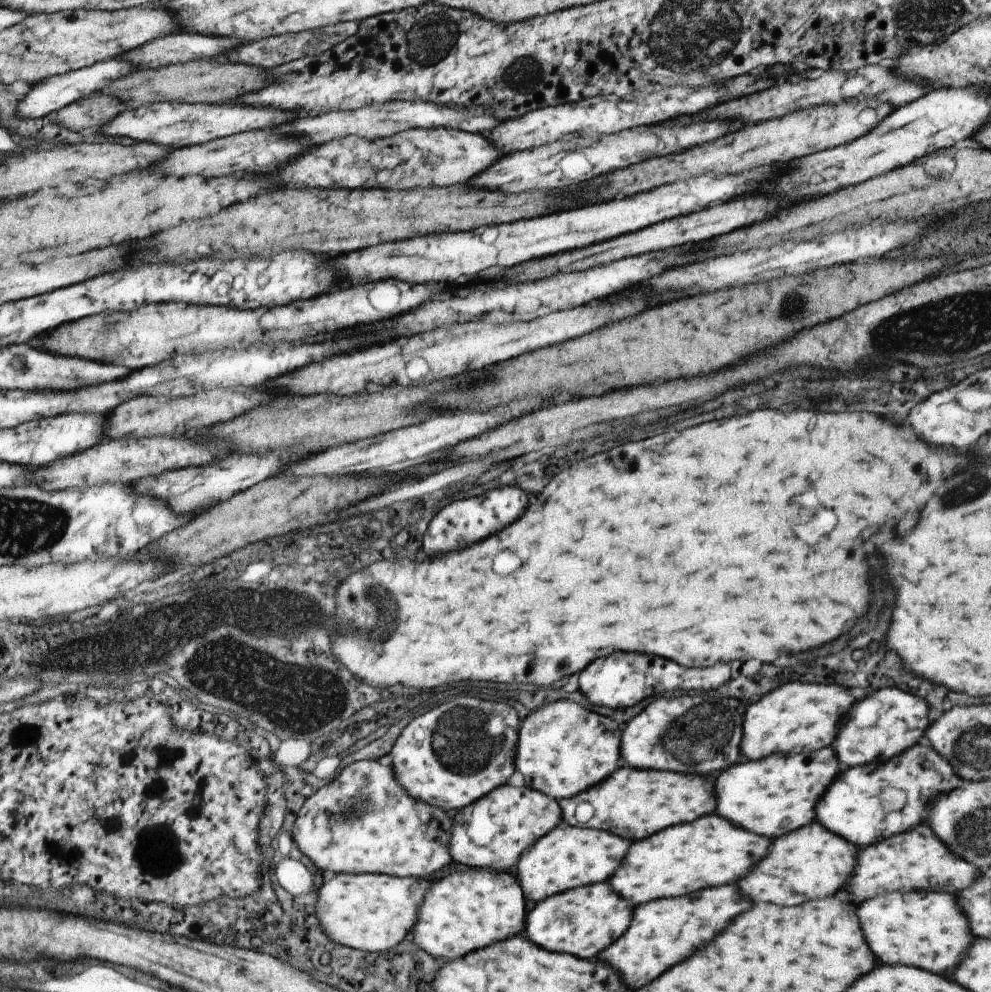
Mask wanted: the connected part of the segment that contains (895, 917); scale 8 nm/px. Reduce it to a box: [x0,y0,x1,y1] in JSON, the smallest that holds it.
[858,891,975,976]

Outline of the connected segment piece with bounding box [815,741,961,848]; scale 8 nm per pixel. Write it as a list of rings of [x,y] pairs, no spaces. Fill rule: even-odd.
[[[926,741],[918,742],[891,759],[866,766],[847,766],[831,782],[816,806],[818,822],[834,834],[860,848],[878,844],[891,836],[905,833],[926,820],[929,806],[940,794],[958,788],[961,776],[950,768],[947,758]]]

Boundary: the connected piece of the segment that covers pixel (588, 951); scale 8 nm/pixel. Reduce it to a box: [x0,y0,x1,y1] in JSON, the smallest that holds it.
[526,882,634,958]

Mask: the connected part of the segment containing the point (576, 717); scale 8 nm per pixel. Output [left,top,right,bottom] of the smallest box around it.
[515,700,624,800]

